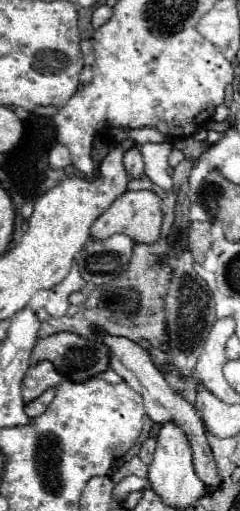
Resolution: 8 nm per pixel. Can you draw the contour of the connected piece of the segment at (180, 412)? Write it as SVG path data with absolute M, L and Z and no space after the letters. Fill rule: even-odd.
M102 337L104 343L110 347L110 367L134 389L142 395L144 399L144 407L146 407L146 415L154 421L154 423L166 423L166 421L172 421L176 425L182 427L182 431L186 433L186 437L190 439L190 445L192 445L192 455L194 455L194 471L198 475L198 479L206 485L206 495L214 493L216 489L220 489L222 485L222 479L218 475L218 469L216 469L216 463L214 463L214 455L212 455L212 449L208 445L208 439L206 439L206 429L200 421L200 417L196 415L194 407L190 403L186 403L180 395L172 393L172 389L168 389L168 383L164 381L162 373L156 369L156 365L152 363L150 355L138 345L138 343L132 343L130 339L124 339L124 337Z

